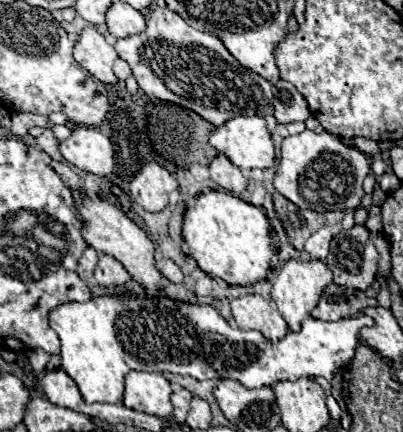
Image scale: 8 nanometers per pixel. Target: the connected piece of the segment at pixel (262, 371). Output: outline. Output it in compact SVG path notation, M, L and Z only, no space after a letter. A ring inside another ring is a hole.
M130 295L120 297L94 297L86 303L64 303L50 313L50 327L58 333L62 341L62 369L76 381L86 403L120 403L124 393L124 375L128 371L156 371L156 373L180 373L192 375L196 379L236 379L244 387L254 389L262 385L276 385L278 381L296 381L300 377L324 377L332 379L334 373L346 367L360 345L360 329L372 327L372 317L356 315L338 321L320 321L308 317L302 323L300 333L288 333L284 341L272 343L264 339L258 331L242 331L230 327L214 307L210 305L190 305L182 301L172 301L166 297L142 297L134 299Z

